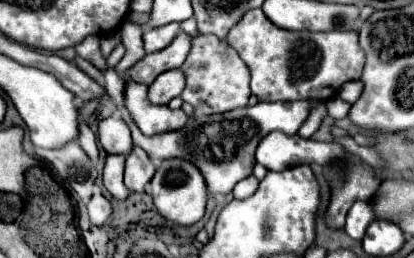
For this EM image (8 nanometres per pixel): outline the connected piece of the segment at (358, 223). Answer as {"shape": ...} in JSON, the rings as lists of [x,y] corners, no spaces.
{"shape":[[[357,202],[353,204],[353,208],[347,214],[347,224],[345,224],[345,232],[353,238],[353,240],[361,240],[365,236],[367,226],[377,220],[377,214],[373,210],[373,202]]]}

